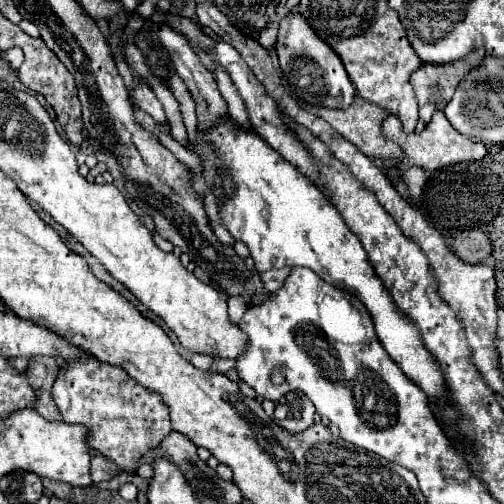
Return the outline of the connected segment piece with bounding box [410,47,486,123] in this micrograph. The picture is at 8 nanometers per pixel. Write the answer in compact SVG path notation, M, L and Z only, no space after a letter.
M478 47L476 51L472 51L472 55L460 59L460 63L422 63L422 67L412 73L410 83L416 91L420 105L420 119L424 123L430 121L436 109L446 107L462 77L472 67L480 65L484 53L486 53L484 47Z

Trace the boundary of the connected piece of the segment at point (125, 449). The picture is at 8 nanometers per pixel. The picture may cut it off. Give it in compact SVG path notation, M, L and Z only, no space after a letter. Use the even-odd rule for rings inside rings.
M86 357L84 363L72 361L66 369L60 369L52 397L66 423L80 423L92 431L88 437L92 449L112 459L116 465L130 469L130 473L136 471L140 457L172 431L168 407L158 393L146 391L142 385L134 383L134 379L128 379L124 369L102 363L96 357Z

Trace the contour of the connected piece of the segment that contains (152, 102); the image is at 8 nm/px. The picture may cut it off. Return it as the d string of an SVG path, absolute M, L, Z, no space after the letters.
M136 79L136 89L134 89L134 101L140 105L142 111L146 111L156 123L160 125L166 125L168 119L164 115L164 109L162 109L162 103L156 99L154 91L148 87L148 83L144 79Z

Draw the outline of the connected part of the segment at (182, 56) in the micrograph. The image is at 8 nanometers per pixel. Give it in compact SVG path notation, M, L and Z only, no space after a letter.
M152 25L152 37L156 37L164 51L174 55L172 57L172 63L176 67L176 73L180 75L180 79L186 83L194 103L196 103L196 113L198 113L198 131L208 131L208 127L212 127L212 123L216 123L216 119L224 119L224 115L228 115L228 109L226 109L226 101L222 99L220 91L218 91L218 85L214 81L214 75L200 63L198 55L192 51L192 47L188 45L186 37L180 35L178 31L170 29L168 25Z

